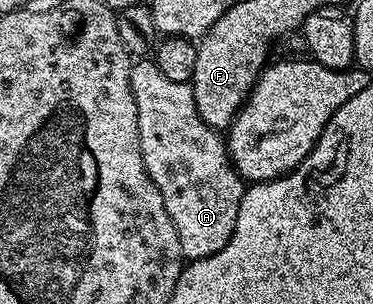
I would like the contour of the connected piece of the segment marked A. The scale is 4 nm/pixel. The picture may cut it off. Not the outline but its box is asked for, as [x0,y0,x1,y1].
[131,59,245,261]

